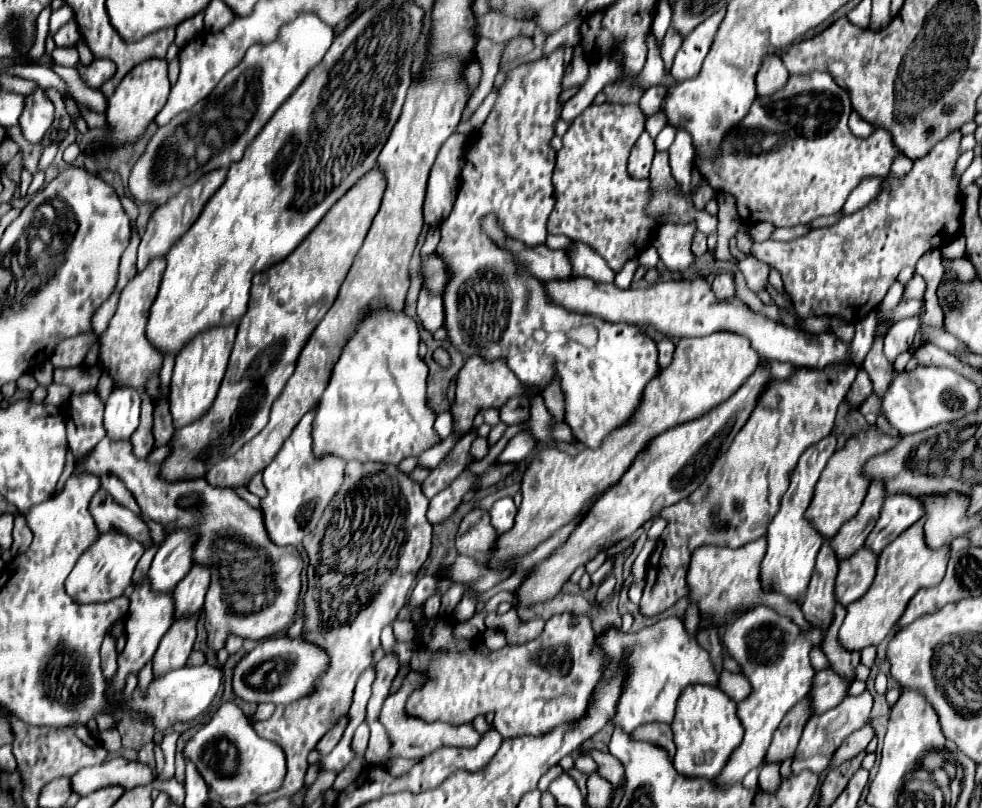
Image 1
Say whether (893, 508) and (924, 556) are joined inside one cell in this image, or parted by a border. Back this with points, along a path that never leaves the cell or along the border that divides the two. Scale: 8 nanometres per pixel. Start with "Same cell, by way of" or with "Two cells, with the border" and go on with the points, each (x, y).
Two cells, with the border (879, 555), (902, 531), (905, 531), (916, 521), (921, 520)

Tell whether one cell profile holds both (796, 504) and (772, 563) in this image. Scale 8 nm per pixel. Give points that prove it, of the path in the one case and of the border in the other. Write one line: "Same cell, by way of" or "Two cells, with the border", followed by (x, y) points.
Same cell, by way of (785, 553)

